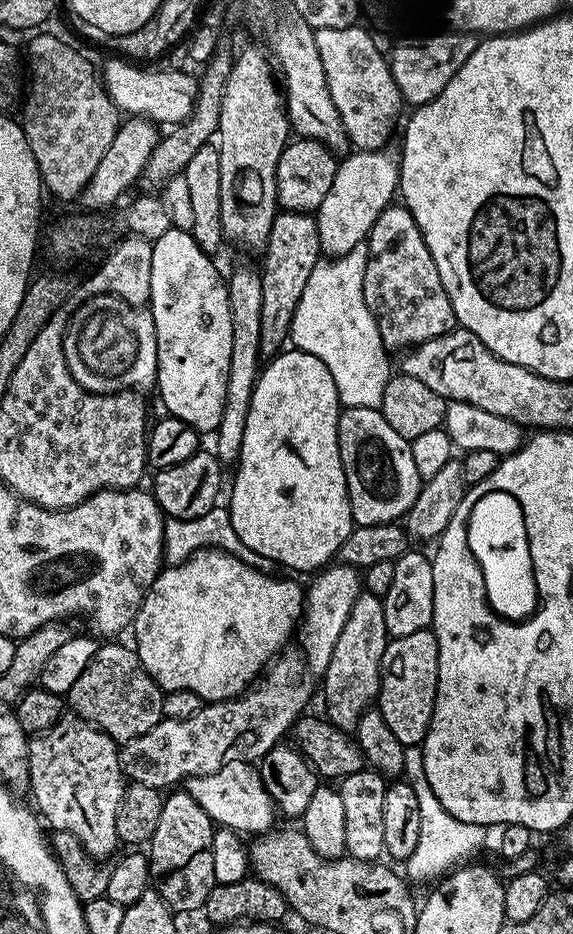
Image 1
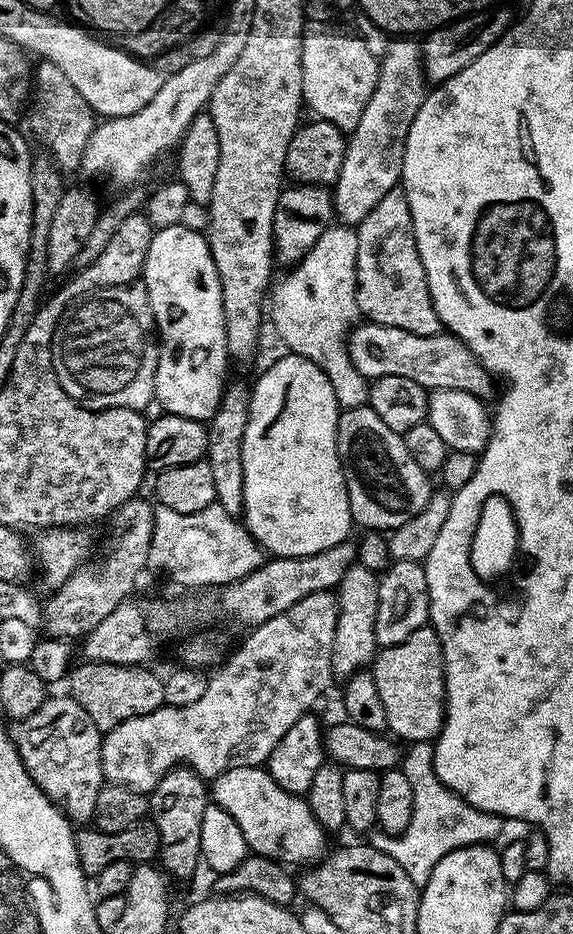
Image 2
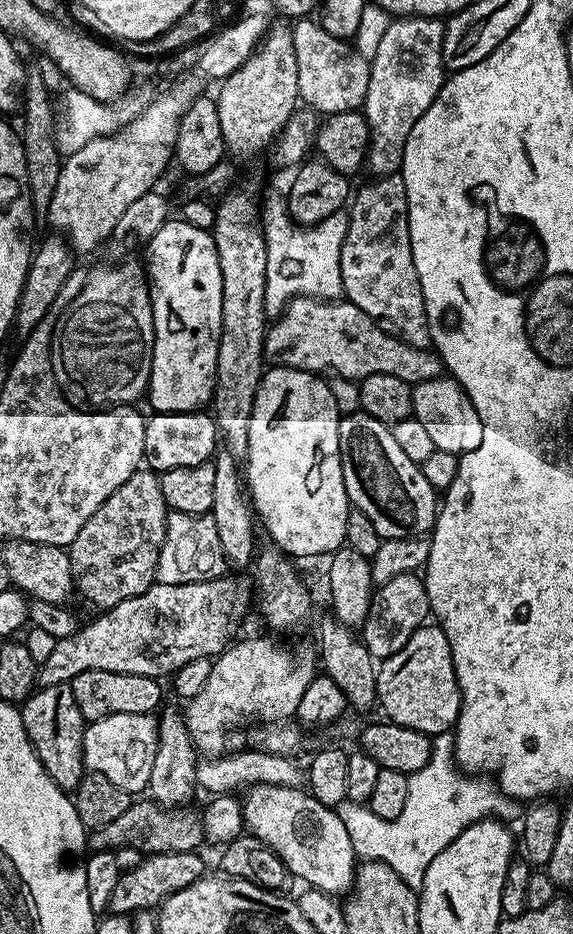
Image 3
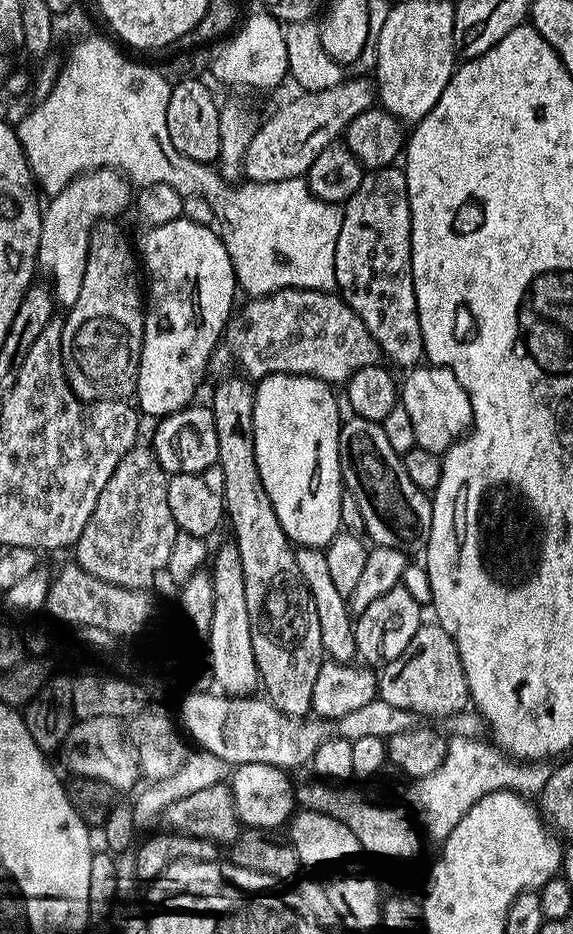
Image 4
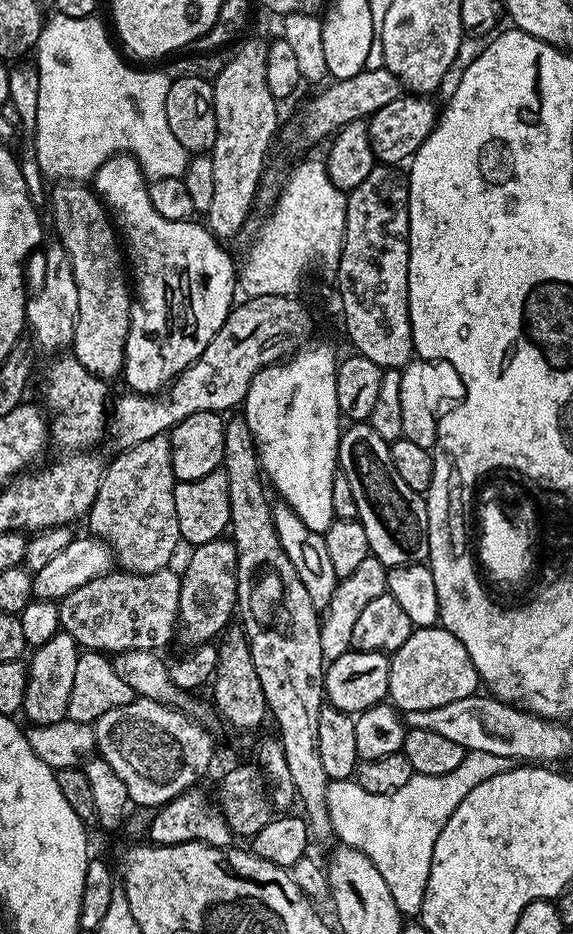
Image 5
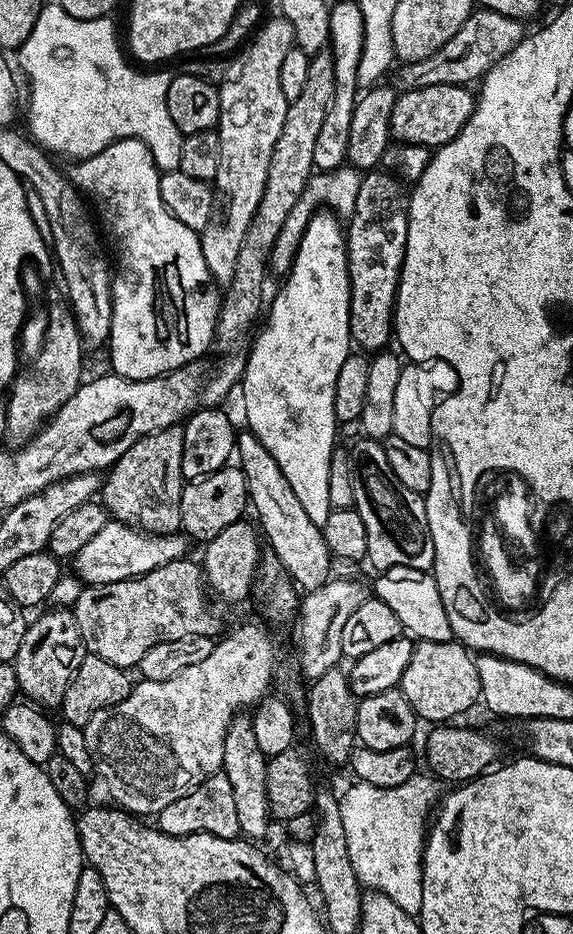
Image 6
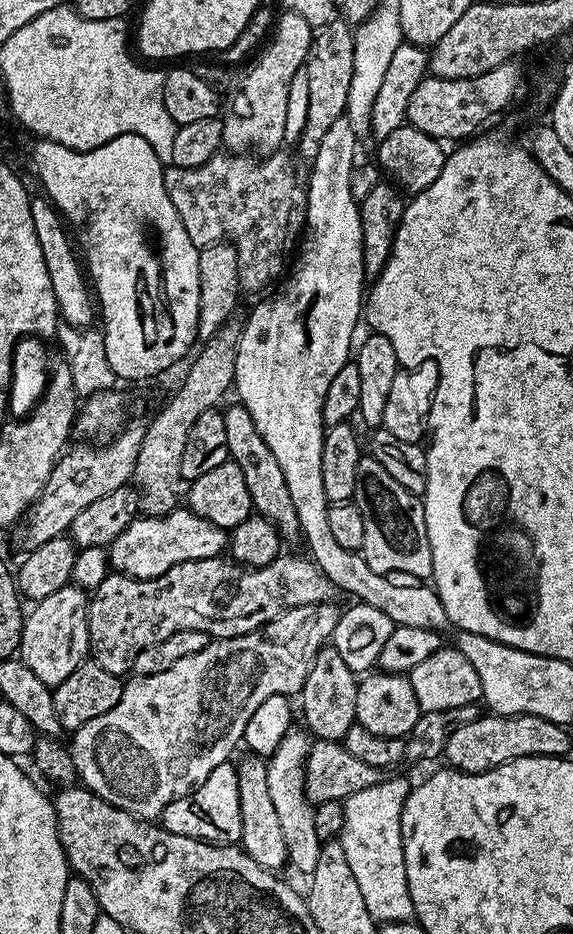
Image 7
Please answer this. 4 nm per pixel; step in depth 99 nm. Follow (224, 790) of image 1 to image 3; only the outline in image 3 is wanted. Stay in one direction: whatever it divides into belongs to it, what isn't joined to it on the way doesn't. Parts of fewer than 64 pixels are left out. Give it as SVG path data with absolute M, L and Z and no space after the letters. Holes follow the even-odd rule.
M253 784L246 794L248 797L243 797L242 800L243 827L251 835L262 838L262 842L266 842L266 846L270 846L270 850L274 850L278 858L282 858L297 881L305 880L308 888L317 888L320 892L329 894L344 894L353 887L358 857L336 808L328 808L318 802L318 798L314 798L303 787Z

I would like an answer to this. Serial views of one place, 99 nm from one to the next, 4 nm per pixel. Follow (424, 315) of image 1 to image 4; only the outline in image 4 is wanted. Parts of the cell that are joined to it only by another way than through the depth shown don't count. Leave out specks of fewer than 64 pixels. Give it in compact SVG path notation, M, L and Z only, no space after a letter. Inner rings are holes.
M389 166L365 171L354 194L342 205L344 217L338 230L338 246L334 250L336 288L349 306L362 318L381 353L389 356L404 370L411 370L425 359L424 339L416 309L416 295L412 281L412 215L408 201L408 187L403 167Z

